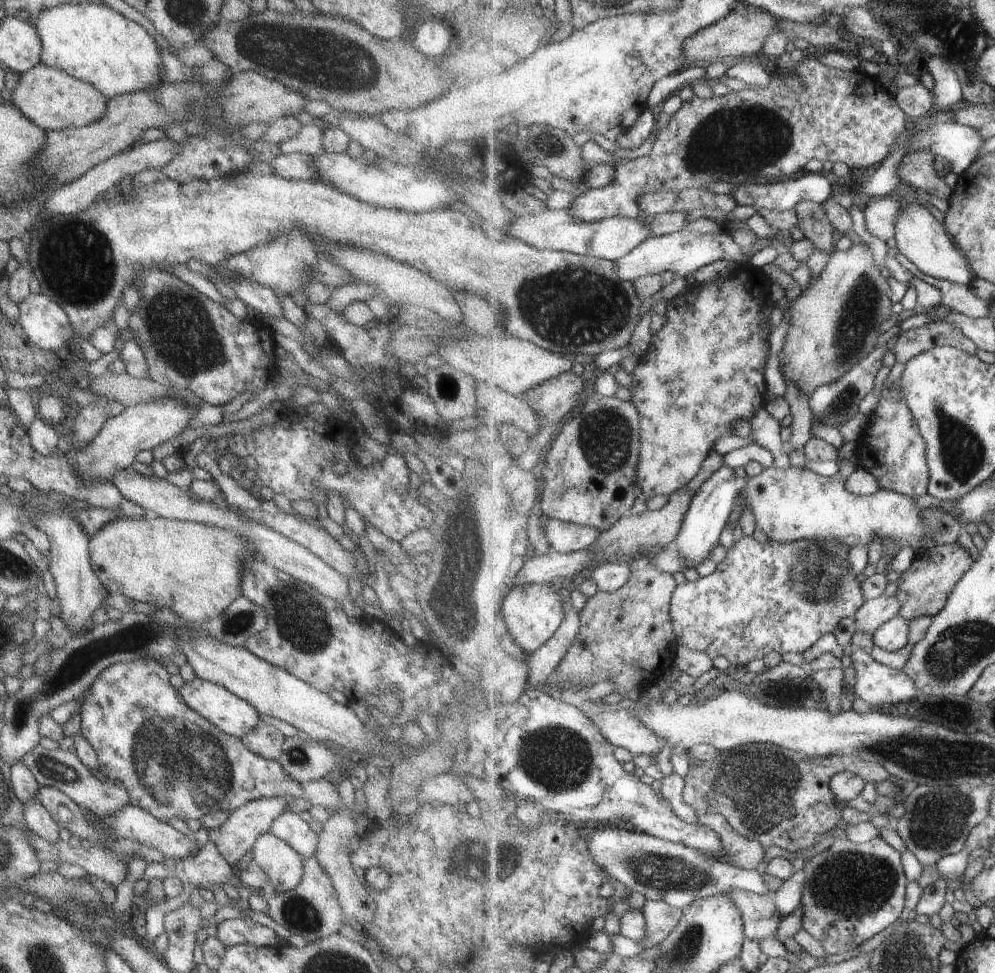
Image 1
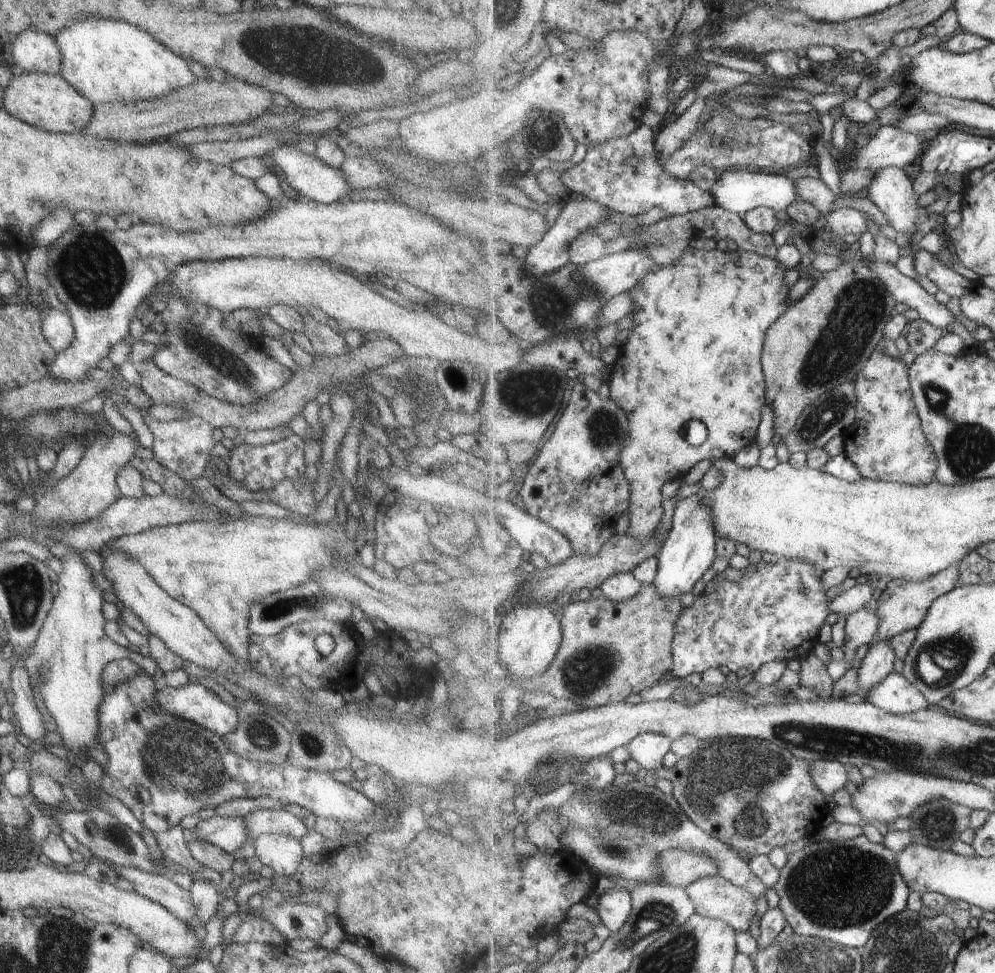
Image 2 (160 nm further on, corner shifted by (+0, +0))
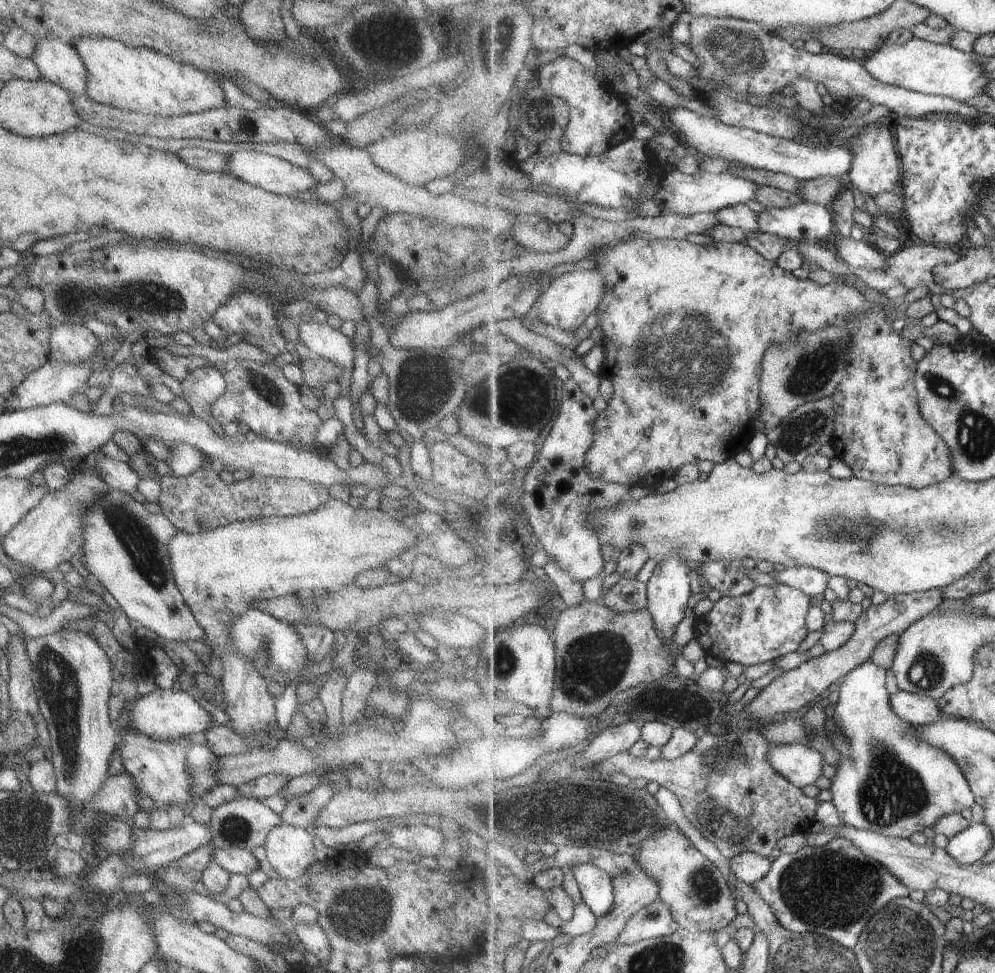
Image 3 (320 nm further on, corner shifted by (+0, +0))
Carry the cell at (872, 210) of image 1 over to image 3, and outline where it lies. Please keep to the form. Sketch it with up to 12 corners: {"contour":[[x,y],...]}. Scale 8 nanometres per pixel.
{"contour":[[828,205],[758,214],[758,230],[795,241],[836,236]]}

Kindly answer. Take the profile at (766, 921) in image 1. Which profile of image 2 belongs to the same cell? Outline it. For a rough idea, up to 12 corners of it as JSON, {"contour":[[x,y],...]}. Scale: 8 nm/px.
{"contour":[[723,876],[685,887],[696,914],[749,932],[758,898]]}

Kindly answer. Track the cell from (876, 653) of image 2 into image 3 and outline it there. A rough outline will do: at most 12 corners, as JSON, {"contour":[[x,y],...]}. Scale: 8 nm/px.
{"contour":[[871,660],[838,688],[847,825],[911,838],[977,803]]}

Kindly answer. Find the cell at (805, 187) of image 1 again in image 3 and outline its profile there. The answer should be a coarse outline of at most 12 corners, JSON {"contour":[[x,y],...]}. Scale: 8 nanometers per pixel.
{"contour":[[674,168],[656,200],[688,217],[756,200],[759,186],[729,172]]}

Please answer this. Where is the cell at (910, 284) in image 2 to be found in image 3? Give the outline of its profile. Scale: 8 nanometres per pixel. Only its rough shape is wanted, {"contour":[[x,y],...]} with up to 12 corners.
{"contour":[[859,233],[839,237],[837,254],[851,267],[882,271],[888,255],[873,249]]}

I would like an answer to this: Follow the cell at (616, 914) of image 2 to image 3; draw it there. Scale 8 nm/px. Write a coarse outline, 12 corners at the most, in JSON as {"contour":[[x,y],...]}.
{"contour":[[596,864],[572,873],[597,918],[617,900],[611,876]]}

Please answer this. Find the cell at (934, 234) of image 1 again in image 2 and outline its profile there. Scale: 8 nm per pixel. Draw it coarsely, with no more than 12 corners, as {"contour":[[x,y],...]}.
{"contour":[[903,168],[879,169],[870,200],[896,232],[923,221],[914,181]]}

